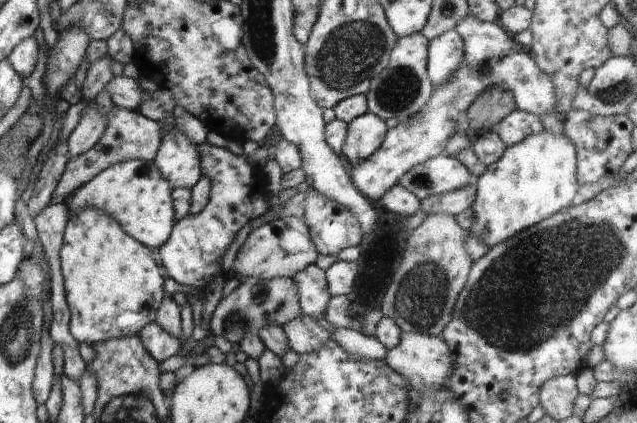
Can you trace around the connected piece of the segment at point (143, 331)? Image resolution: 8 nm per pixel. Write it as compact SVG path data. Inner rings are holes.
M156 321L144 325L139 331L139 336L151 357L160 364L182 349L181 341L159 327Z

